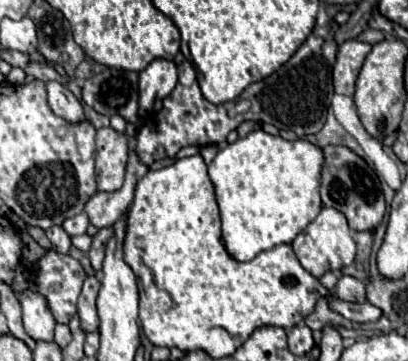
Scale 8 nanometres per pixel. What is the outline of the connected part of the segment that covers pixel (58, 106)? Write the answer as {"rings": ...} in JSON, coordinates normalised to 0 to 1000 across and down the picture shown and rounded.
{"rings":[[[115,227],[110,244],[115,244],[115,283],[120,283],[125,305],[140,321],[150,321],[150,327],[159,327],[164,338],[179,338],[179,343],[208,332],[199,283],[169,255],[169,244],[159,233],[150,233],[150,227]]]}

